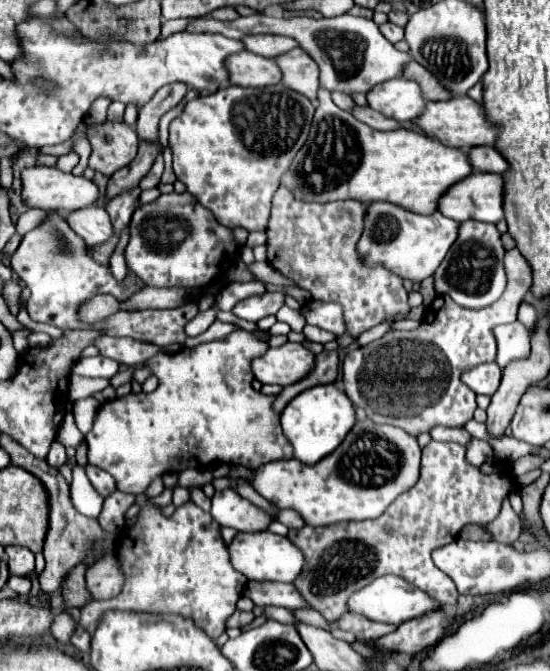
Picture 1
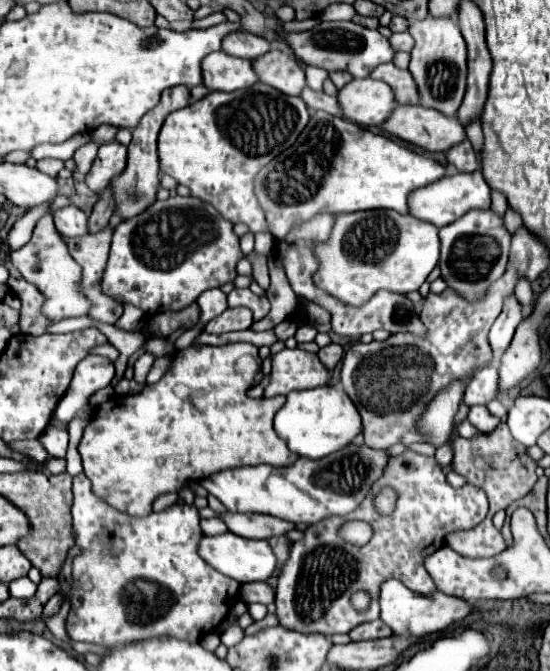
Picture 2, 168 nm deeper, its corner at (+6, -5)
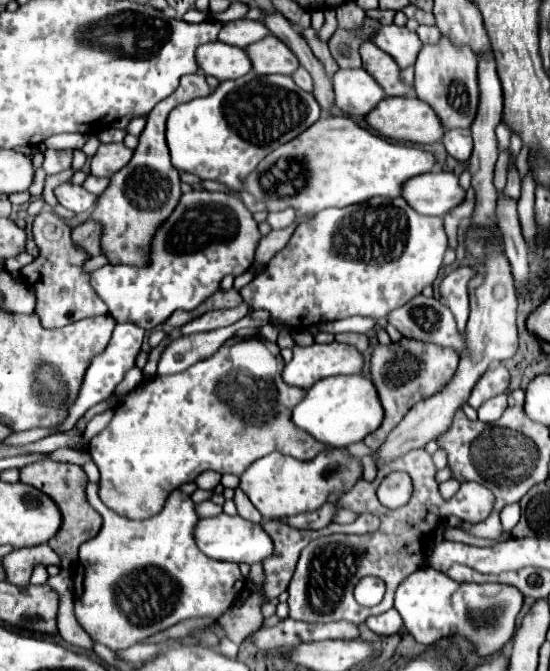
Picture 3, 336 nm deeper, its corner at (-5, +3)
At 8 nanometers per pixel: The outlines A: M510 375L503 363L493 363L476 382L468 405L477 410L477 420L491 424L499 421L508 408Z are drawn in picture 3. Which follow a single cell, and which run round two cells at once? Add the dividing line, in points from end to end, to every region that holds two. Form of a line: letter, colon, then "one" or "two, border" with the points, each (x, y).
A: two, border (507, 393), (502, 392), (492, 396), (476, 409)

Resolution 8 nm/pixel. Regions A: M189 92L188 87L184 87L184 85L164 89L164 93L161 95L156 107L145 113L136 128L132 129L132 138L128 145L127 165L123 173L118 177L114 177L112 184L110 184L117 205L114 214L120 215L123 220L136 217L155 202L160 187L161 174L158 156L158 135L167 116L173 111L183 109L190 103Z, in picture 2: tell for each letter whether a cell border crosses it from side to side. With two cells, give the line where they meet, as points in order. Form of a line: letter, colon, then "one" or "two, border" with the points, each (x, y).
A: one

